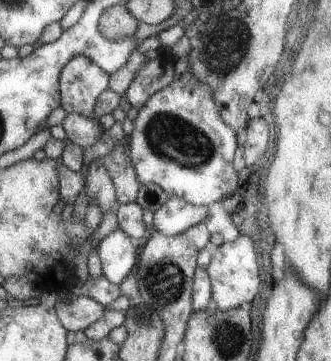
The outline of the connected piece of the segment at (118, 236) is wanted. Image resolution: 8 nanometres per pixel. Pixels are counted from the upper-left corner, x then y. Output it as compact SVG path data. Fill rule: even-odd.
M117 227L98 244L97 252L101 260L102 274L120 285L137 262L137 248L122 228Z

